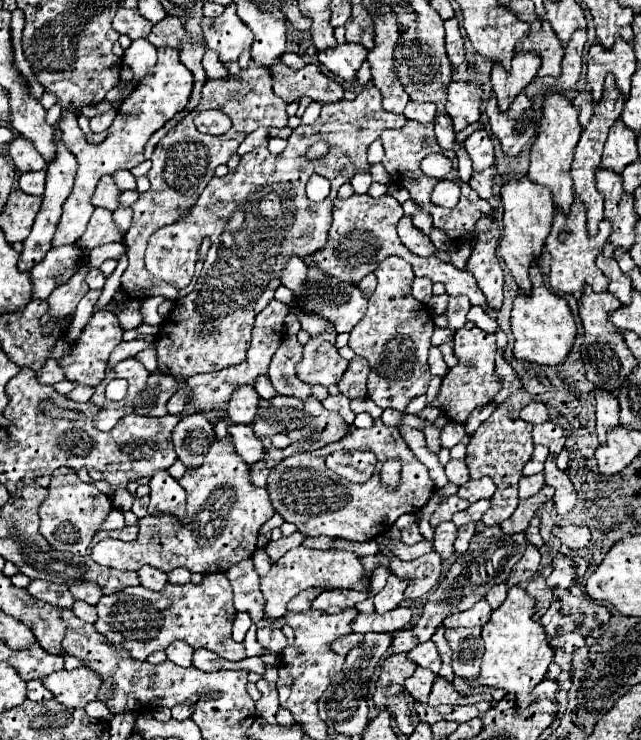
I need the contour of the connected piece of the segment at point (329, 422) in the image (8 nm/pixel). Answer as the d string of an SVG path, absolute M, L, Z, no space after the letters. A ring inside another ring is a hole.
M276 394L276 396L270 398L270 400L262 400L262 398L260 398L258 416L256 416L254 424L252 424L252 430L254 430L254 434L262 440L262 444L264 444L264 448L266 448L264 464L268 464L268 470L266 470L266 468L260 468L260 462L258 462L258 464L252 464L252 466L250 466L250 482L252 482L254 486L266 488L266 486L268 486L268 472L270 472L270 468L274 466L274 462L280 462L282 458L292 456L292 454L296 454L296 452L302 452L302 450L316 450L316 448L326 446L326 444L330 444L330 442L338 442L340 438L344 438L344 436L348 434L350 426L340 418L338 412L326 410L326 408L322 406L322 402L316 400L316 398L300 400L300 398L294 398L294 396ZM278 432L286 434L286 436L292 440L292 444L290 444L288 448L284 448L284 450L274 450L274 448L270 446L270 436L274 436L274 434L278 434ZM314 432L320 434L320 440L312 440L312 434L314 434Z

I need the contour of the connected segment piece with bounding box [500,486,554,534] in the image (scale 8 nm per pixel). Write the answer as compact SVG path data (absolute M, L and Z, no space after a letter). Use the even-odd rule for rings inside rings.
M542 486L542 490L540 490L538 494L526 498L526 500L520 500L520 502L518 502L518 508L514 510L514 514L500 524L502 532L506 532L506 534L524 532L526 526L528 526L528 522L530 522L532 516L536 514L538 506L540 506L542 502L550 500L552 494L554 494L554 488L552 488L552 486Z

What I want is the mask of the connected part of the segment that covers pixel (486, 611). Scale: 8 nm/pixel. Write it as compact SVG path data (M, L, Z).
M480 600L478 604L474 604L470 610L464 610L464 612L458 612L458 614L452 614L448 616L442 624L444 628L458 628L458 626L466 626L466 628L472 628L472 626L484 626L488 620L490 620L490 604L486 600Z

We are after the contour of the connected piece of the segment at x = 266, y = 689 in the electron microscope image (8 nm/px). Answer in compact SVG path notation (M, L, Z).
M260 678L256 682L256 688L262 692L262 698L256 702L256 712L258 716L266 718L270 724L276 722L276 710L278 710L278 692L276 692L276 686L264 678Z

